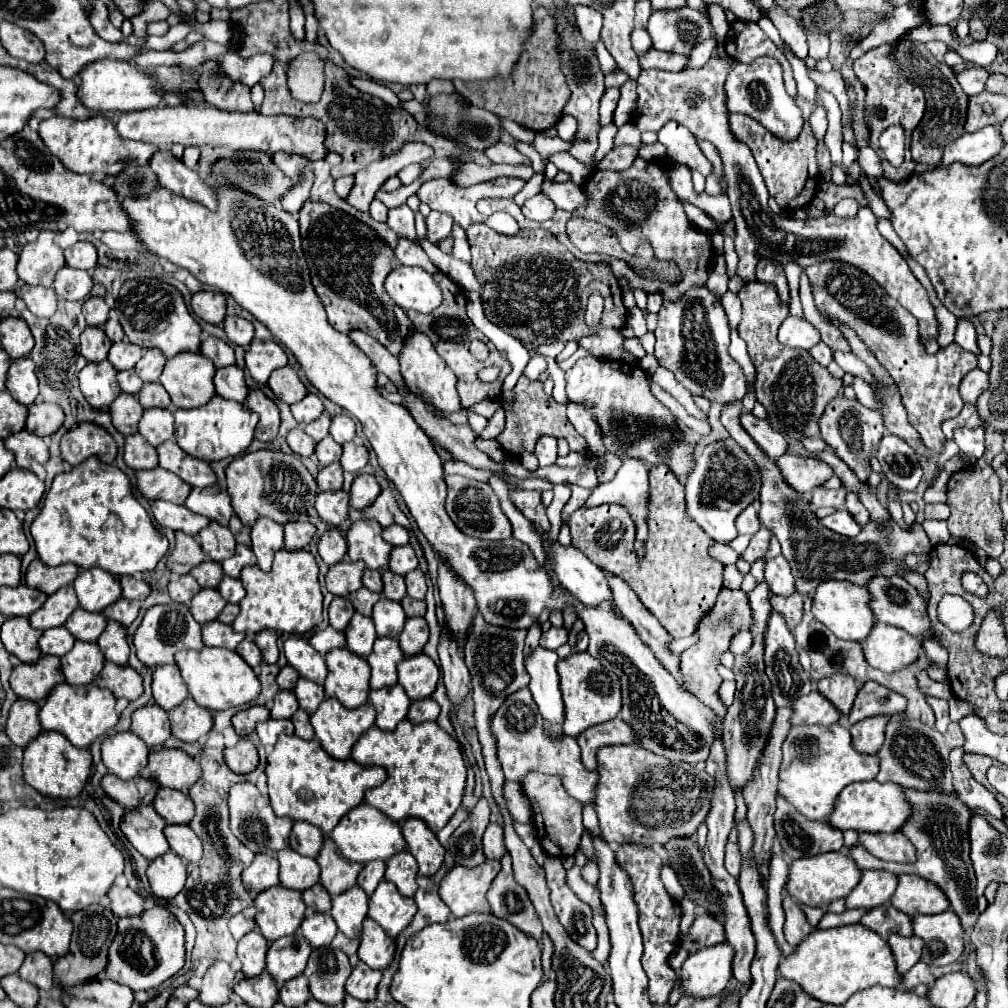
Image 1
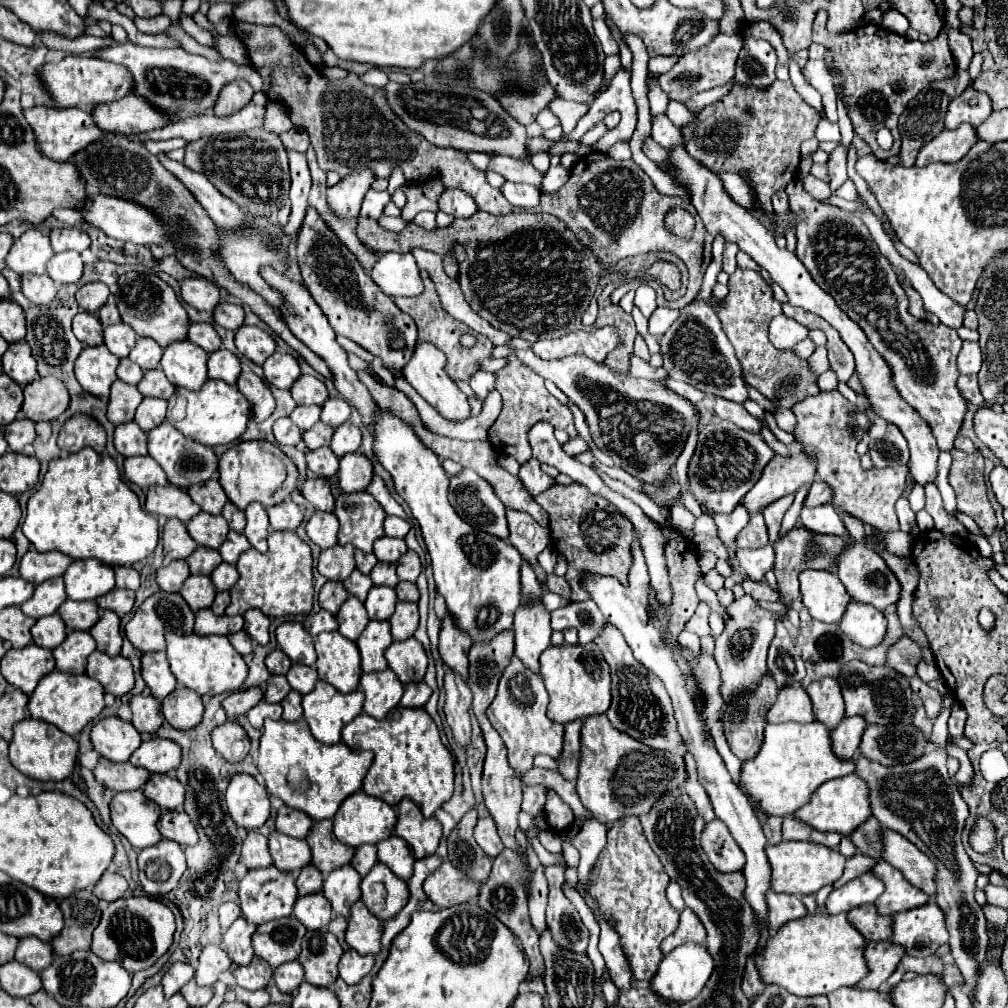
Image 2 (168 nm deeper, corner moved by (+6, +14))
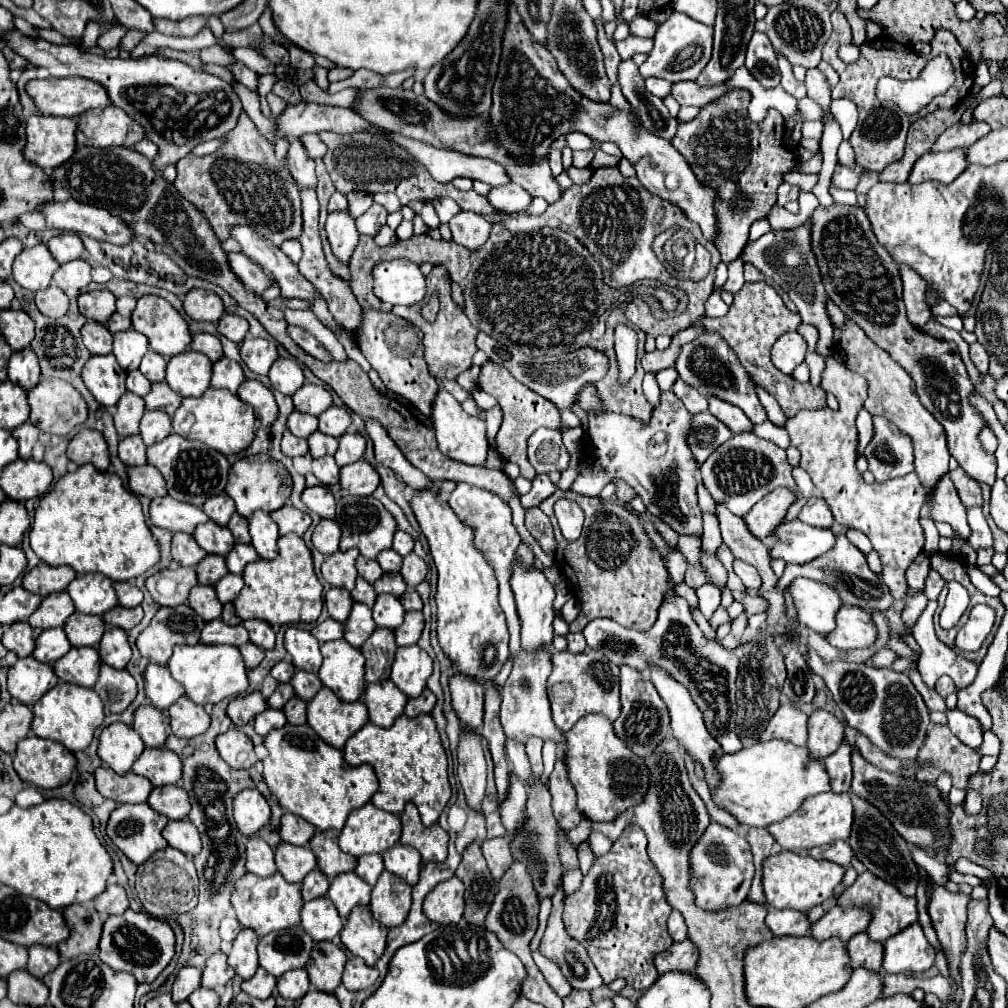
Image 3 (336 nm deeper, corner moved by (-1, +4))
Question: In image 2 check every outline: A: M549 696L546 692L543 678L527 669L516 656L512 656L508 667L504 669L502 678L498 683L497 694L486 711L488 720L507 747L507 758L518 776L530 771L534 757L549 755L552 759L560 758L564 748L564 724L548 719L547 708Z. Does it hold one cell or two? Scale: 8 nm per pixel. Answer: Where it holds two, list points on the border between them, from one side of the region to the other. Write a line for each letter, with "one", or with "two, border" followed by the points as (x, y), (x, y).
A: one

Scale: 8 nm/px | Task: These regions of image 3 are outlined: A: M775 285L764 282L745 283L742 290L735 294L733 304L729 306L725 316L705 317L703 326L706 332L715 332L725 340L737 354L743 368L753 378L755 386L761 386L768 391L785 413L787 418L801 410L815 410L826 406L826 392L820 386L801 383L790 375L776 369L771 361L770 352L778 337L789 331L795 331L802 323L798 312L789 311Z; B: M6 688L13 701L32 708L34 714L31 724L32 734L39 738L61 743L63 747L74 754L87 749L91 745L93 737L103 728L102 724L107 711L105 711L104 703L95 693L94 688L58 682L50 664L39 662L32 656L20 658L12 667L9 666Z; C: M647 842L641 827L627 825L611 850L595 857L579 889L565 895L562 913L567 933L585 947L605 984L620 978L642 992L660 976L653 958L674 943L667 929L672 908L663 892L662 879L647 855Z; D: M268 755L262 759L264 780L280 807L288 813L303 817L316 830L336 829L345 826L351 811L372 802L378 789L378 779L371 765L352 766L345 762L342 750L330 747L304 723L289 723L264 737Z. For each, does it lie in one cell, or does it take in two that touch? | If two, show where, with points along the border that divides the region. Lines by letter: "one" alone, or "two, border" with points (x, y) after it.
A: one
B: two, border (57, 681), (44, 694), (32, 707)
C: one
D: one

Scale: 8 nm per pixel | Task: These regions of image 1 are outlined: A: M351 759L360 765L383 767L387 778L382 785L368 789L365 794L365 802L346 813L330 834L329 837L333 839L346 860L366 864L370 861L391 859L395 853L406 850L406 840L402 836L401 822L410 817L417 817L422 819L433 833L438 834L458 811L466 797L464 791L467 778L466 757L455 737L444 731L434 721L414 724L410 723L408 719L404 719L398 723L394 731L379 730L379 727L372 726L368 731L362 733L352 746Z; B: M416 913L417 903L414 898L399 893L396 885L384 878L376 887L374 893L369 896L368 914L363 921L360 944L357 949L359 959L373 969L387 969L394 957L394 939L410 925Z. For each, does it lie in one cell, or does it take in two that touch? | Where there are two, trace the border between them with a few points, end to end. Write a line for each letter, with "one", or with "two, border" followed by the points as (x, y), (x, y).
A: two, border (364, 802), (381, 810), (399, 823)
B: two, border (367, 917), (369, 916), (373, 919), (393, 940)

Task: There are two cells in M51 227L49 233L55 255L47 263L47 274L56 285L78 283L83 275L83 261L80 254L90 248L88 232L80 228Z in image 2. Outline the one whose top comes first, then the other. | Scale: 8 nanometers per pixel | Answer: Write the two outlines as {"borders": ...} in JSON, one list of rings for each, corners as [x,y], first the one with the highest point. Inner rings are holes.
{"borders":[[[[52,226],[49,233],[55,254],[70,250],[82,253],[84,249],[87,250],[90,248],[91,238],[88,236],[88,232],[83,230],[82,227],[77,229],[65,226],[58,227],[62,229],[55,229],[55,226]]],[[[63,251],[53,255],[47,263],[47,274],[56,285],[78,283],[83,275],[83,261],[77,251]]]]}

